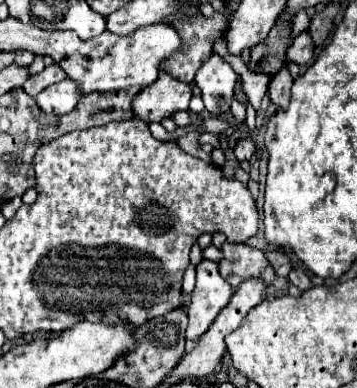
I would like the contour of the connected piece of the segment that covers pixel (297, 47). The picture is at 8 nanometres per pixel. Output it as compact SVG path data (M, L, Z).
M303 31L303 33L299 33L299 37L293 39L291 47L287 49L287 61L295 61L299 65L305 65L311 61L313 49L315 49L315 43L313 43L309 31Z

